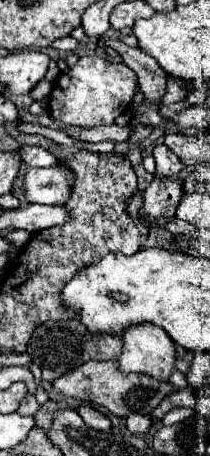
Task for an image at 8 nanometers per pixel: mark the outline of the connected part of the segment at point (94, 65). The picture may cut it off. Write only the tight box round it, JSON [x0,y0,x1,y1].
[49,55,137,127]

